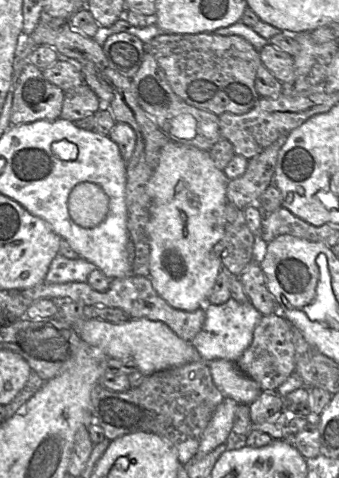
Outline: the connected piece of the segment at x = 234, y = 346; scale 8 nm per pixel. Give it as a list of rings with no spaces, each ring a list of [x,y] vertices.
[[[230,298],[223,304],[205,304],[206,319],[201,331],[194,337],[191,344],[200,354],[204,362],[226,359],[236,362],[253,341],[254,330],[261,320],[261,313],[249,301],[239,303]]]

